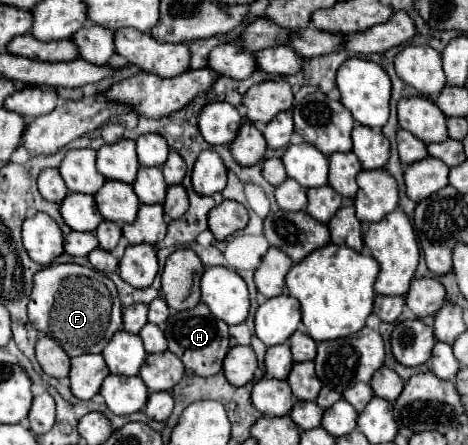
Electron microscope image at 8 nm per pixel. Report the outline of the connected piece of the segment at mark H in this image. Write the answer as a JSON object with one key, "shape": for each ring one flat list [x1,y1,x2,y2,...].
{"shape":[[198,304,190,310,172,312,170,318,164,324,164,334,168,340,168,350,176,354,186,370,192,370,196,376,214,376,222,370,222,360,228,352,228,324,222,320,216,320,206,304]]}

